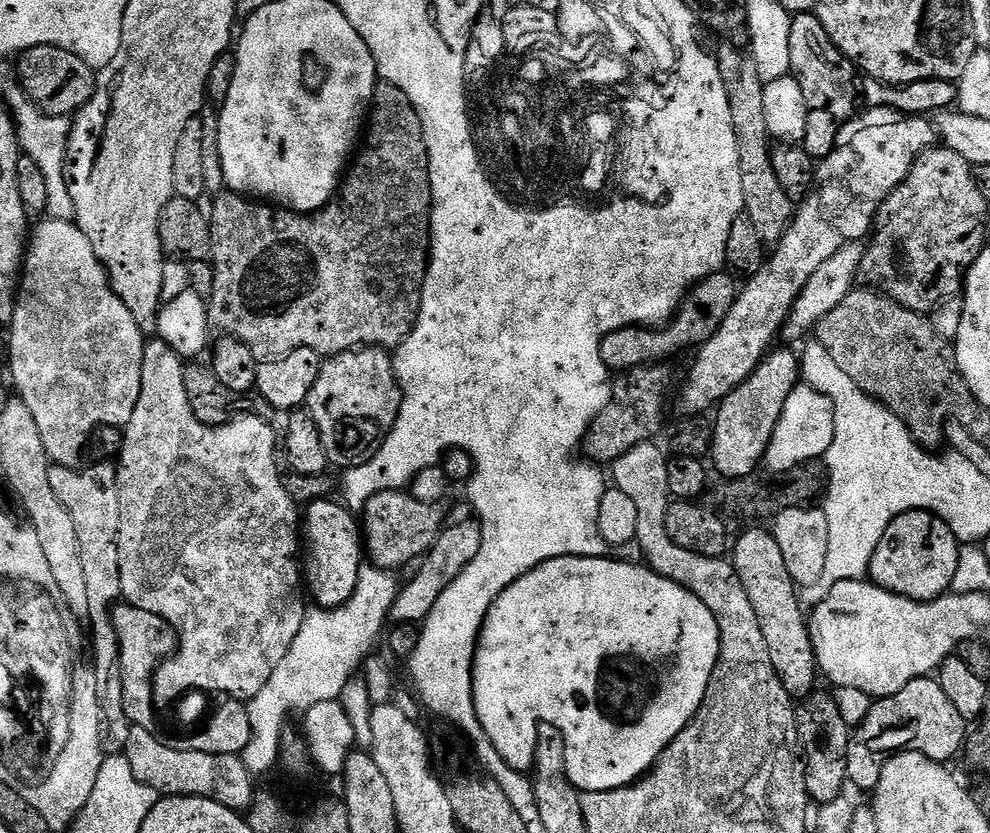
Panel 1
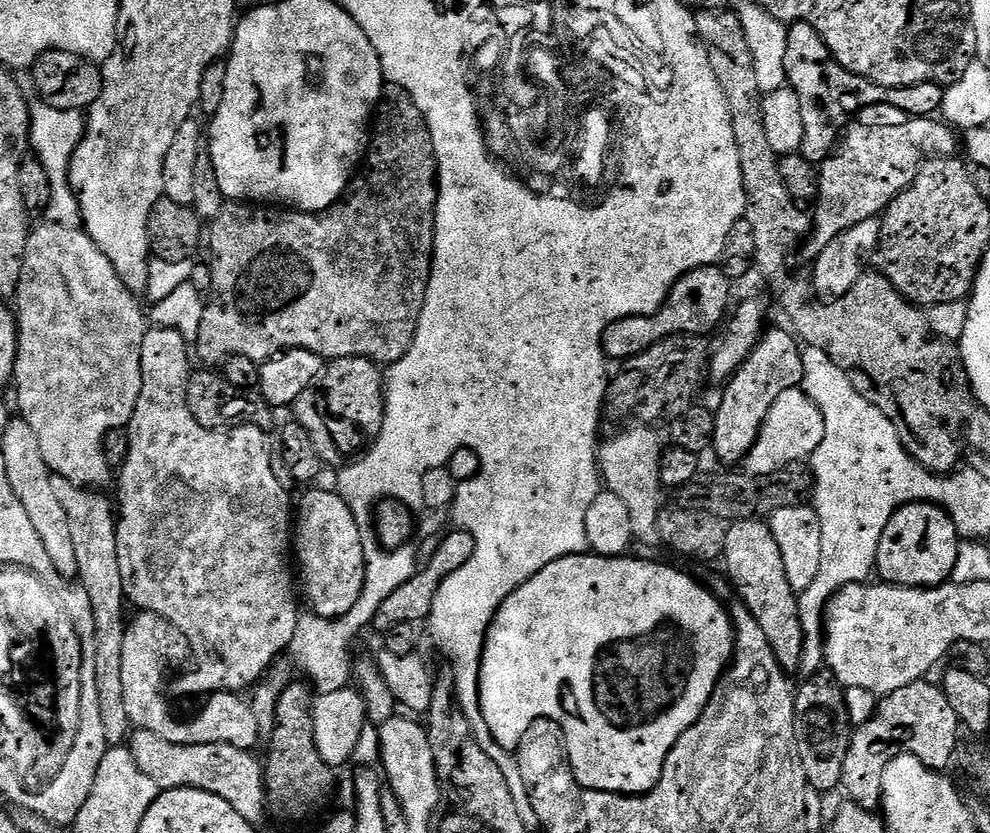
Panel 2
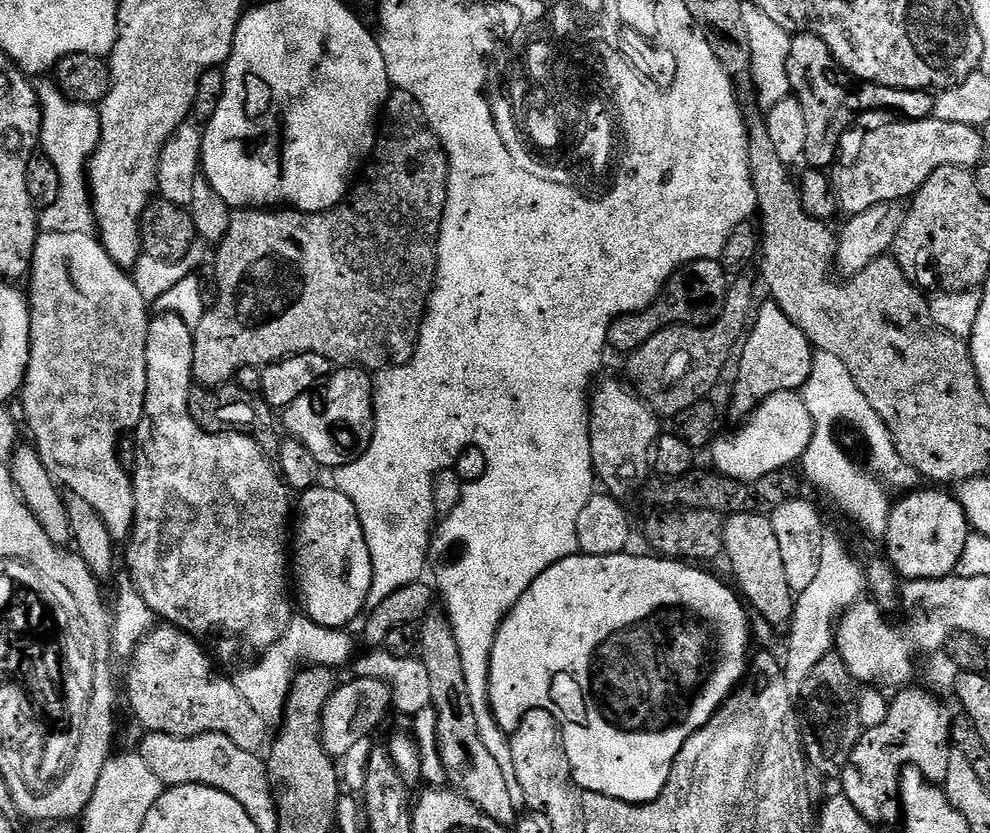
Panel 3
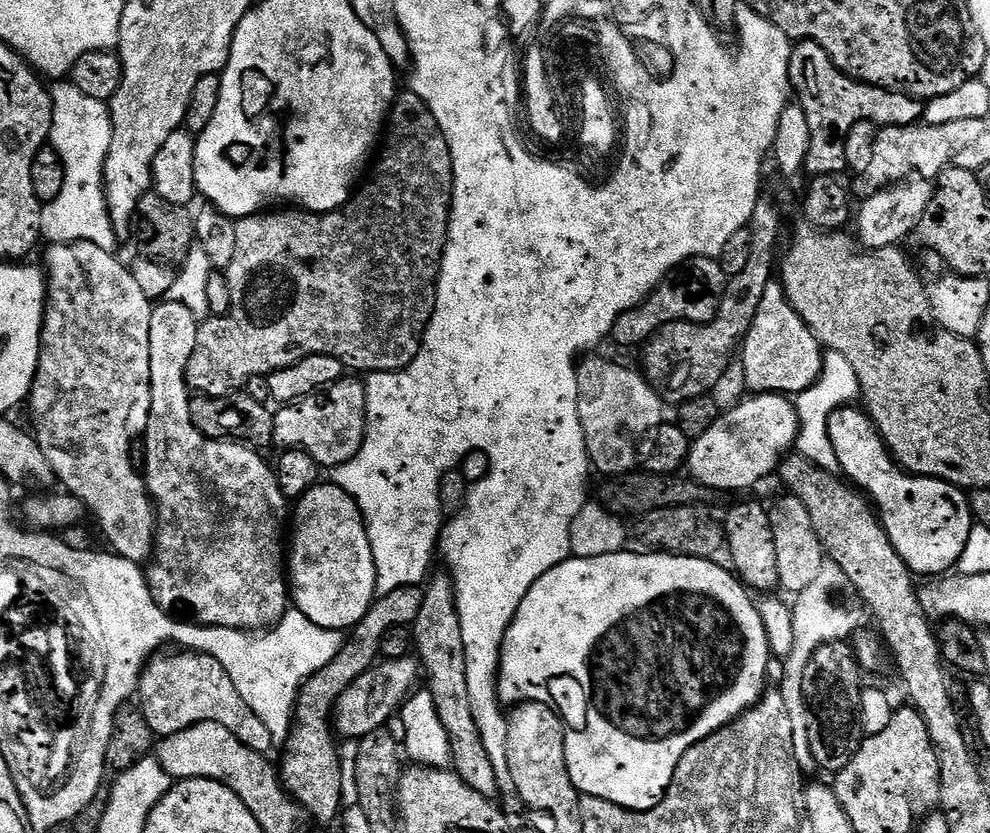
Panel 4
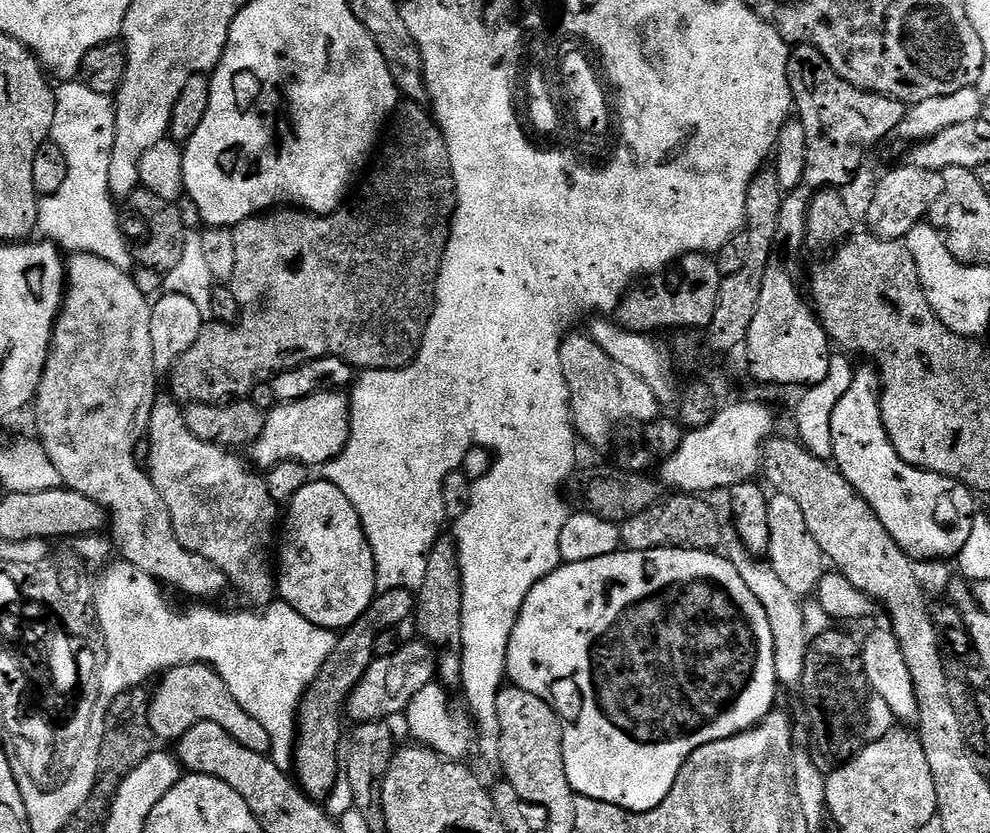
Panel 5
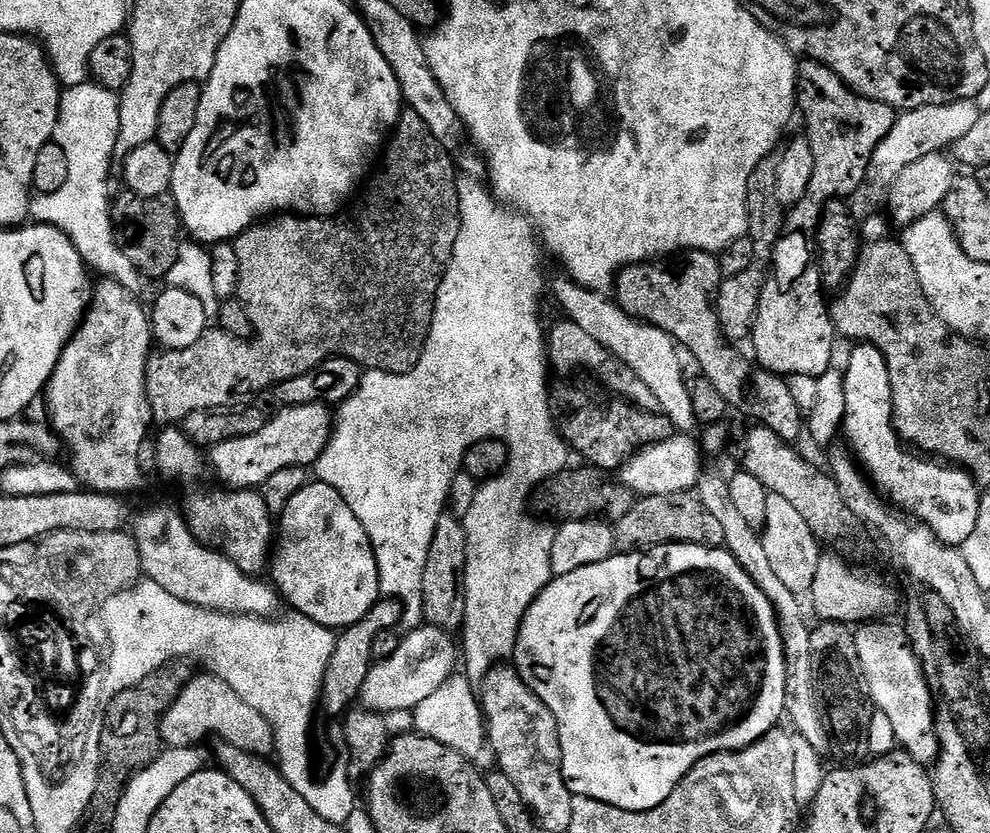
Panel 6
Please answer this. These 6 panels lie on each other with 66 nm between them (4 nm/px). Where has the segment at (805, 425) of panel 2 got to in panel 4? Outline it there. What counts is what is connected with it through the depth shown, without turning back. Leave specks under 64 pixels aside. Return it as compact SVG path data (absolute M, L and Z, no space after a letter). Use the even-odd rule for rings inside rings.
M761 392L747 398L737 408L721 411L714 426L692 441L686 472L701 489L740 492L752 488L763 476L771 472L773 475L784 457L793 451L800 432L795 403L778 392Z

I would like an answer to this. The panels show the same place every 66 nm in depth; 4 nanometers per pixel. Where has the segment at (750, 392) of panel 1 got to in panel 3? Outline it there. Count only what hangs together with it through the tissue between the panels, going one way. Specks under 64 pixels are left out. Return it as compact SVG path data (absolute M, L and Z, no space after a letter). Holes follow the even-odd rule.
M765 302L761 308L759 305L738 352L740 365L736 368L736 385L732 388L732 416L736 422L751 416L762 401L770 398L770 394L803 388L810 378L813 355L814 349L806 334L782 314L777 304Z

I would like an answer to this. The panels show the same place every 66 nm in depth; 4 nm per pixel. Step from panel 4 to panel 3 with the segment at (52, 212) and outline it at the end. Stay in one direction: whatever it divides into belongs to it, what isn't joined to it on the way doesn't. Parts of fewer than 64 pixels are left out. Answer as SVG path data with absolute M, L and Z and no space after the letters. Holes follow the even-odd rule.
M40 78L34 87L40 97L42 110L42 126L40 127L40 143L43 155L54 162L54 170L58 170L60 179L60 204L80 204L89 199L88 161L96 152L100 141L100 114L93 105L70 100L60 93L55 79Z

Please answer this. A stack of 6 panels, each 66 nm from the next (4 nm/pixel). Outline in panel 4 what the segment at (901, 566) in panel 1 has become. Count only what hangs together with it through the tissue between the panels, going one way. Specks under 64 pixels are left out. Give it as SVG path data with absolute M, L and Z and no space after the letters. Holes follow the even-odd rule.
M845 406L834 410L834 414L830 414L828 419L828 433L830 446L834 446L837 461L848 460L848 468L852 471L853 478L865 488L863 491L870 497L879 515L880 523L883 524L894 550L898 552L898 558L902 558L902 562L917 577L940 578L951 573L959 565L962 550L966 550L970 530L974 527L969 493L945 480L935 480L929 476L914 476L911 472L905 472L892 459L888 447L880 437L879 430L876 429L875 422L863 407Z

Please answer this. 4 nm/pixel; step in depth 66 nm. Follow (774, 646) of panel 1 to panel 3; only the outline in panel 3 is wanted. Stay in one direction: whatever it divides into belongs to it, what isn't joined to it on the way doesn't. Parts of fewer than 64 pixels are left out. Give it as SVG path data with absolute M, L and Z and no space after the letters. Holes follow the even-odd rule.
M733 512L724 521L724 556L732 567L739 595L760 611L761 618L772 628L791 625L794 593L790 590L790 582L786 582L782 550L771 519L762 512Z

